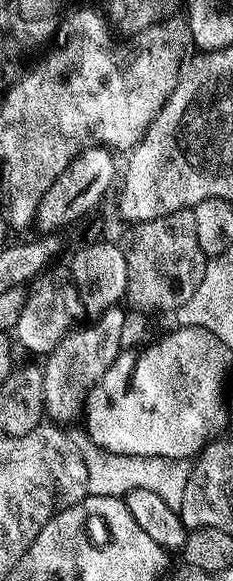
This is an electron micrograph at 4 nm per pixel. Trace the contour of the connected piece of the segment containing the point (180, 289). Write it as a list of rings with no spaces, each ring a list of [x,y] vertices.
[[[192,209],[176,211],[163,217],[155,217],[151,221],[134,223],[128,228],[125,240],[119,246],[123,257],[127,259],[127,289],[125,299],[133,307],[141,311],[169,311],[176,313],[180,307],[191,301],[191,293],[199,289],[199,281],[205,276],[207,257],[203,249],[199,249],[195,237],[195,213]]]

